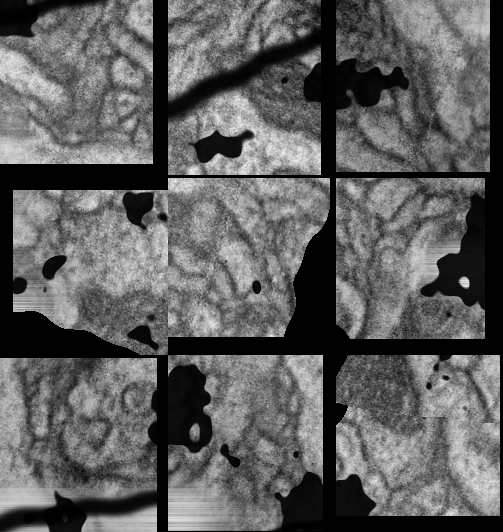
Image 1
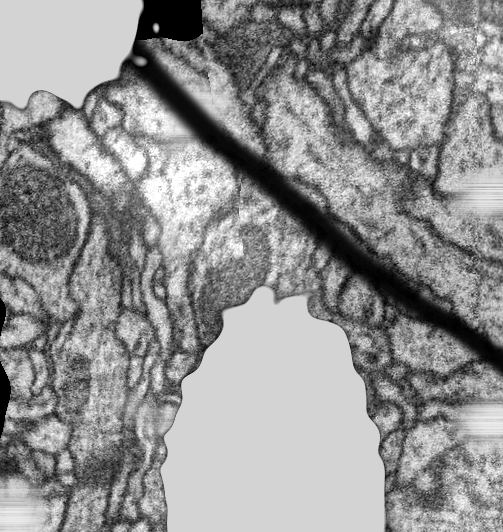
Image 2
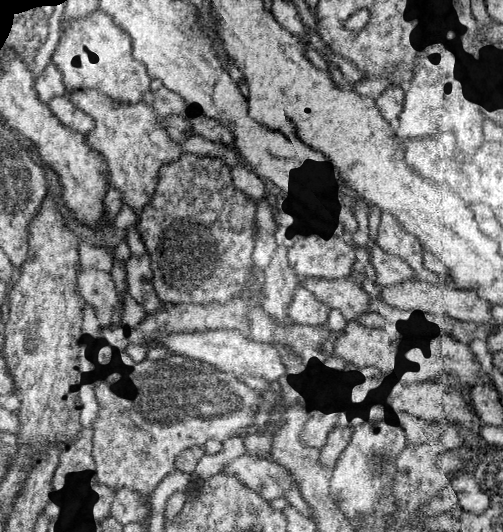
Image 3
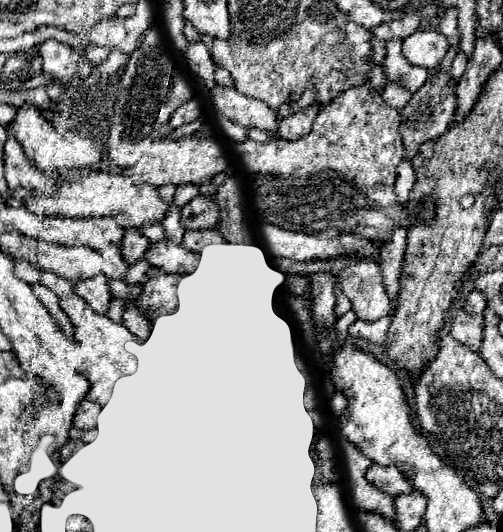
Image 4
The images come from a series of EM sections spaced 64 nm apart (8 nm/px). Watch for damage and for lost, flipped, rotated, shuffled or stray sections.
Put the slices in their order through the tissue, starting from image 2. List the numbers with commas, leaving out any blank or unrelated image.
2, 3, 4, 1

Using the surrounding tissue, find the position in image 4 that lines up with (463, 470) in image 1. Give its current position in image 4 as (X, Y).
(378, 370)

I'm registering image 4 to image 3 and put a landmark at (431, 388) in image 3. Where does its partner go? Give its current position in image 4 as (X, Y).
(62, 167)

